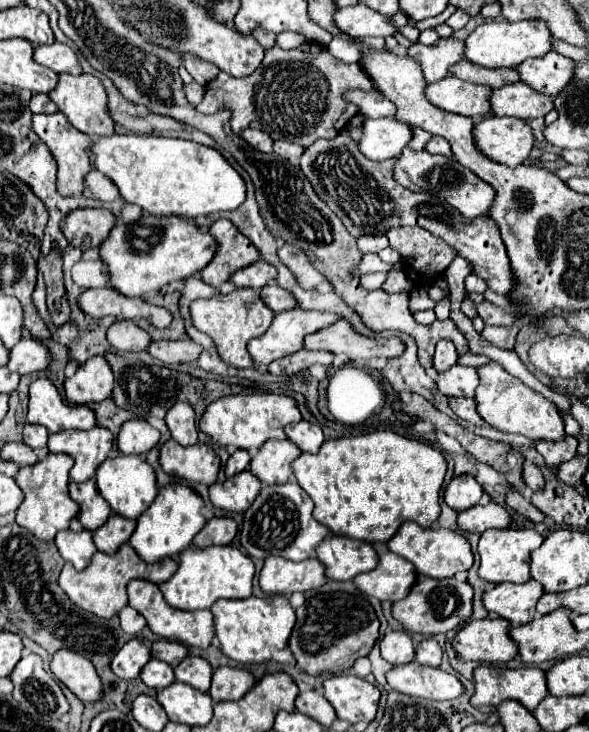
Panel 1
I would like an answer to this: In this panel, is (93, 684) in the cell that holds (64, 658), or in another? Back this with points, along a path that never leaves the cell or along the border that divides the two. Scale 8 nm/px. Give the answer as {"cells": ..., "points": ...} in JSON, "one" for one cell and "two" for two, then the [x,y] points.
{"cells":"one","points":[[75,673]]}

